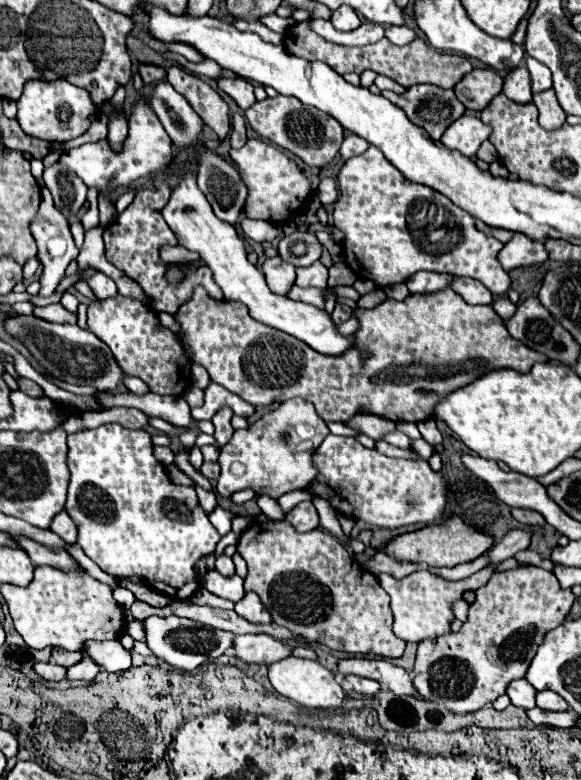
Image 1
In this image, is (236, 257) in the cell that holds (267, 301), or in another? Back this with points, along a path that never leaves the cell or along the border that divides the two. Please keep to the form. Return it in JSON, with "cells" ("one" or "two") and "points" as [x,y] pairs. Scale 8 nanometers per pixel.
{"cells":"one","points":[[254,287]]}

